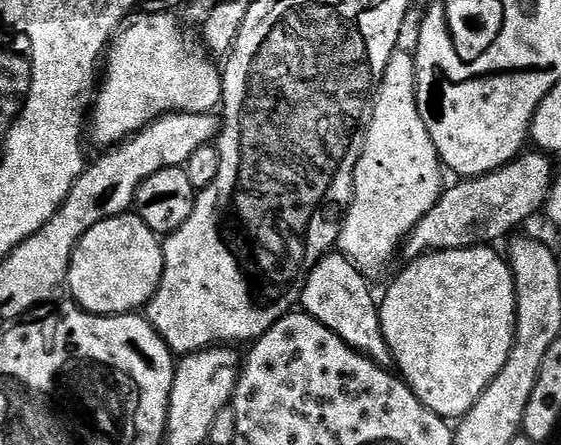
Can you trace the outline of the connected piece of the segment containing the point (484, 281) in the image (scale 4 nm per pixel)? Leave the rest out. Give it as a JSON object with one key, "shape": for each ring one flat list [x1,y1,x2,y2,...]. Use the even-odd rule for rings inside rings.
{"shape":[[474,245,468,249,429,251,424,257,408,260,407,266,396,275,395,282,388,287,387,294,381,297,379,322,383,328,383,338,391,352,394,368,399,368,397,370,398,376,407,382,413,395,417,395,417,399,424,407,444,419,452,419,451,417,461,419,468,413,473,407,473,403,477,403,477,399,481,399,485,387,489,387,489,383,497,375,497,371,501,371,501,367,505,367,505,359,509,359,509,351,513,347,513,339,515,338,515,280,511,274,511,266,505,260,504,254,500,250,499,254,495,249,498,248]]}

